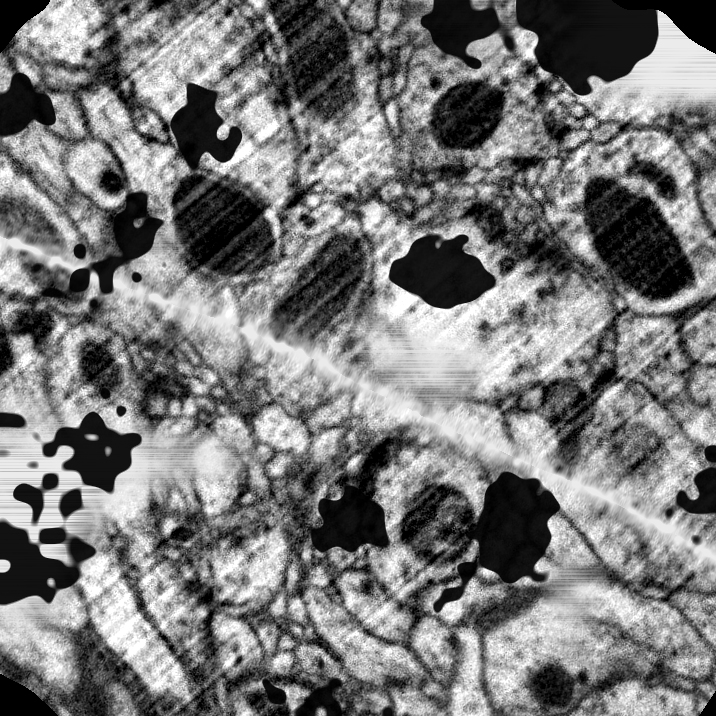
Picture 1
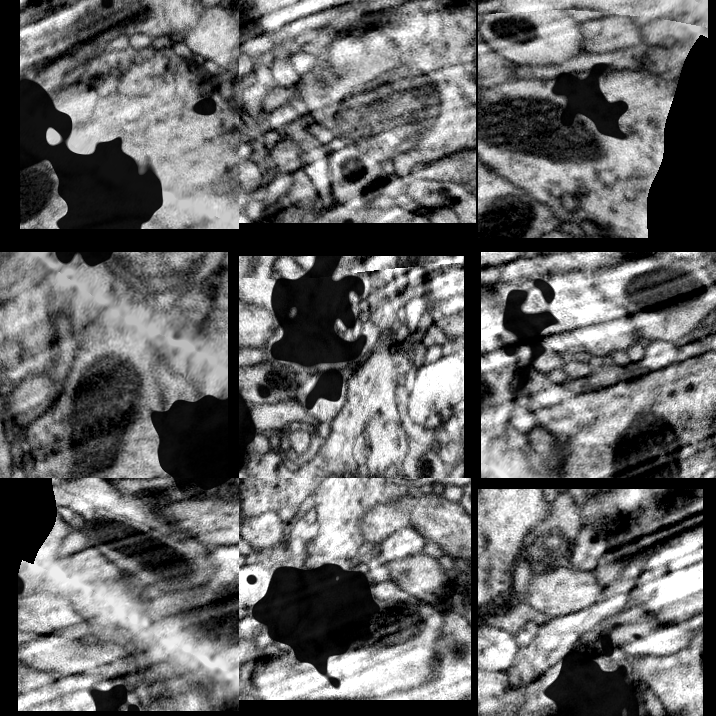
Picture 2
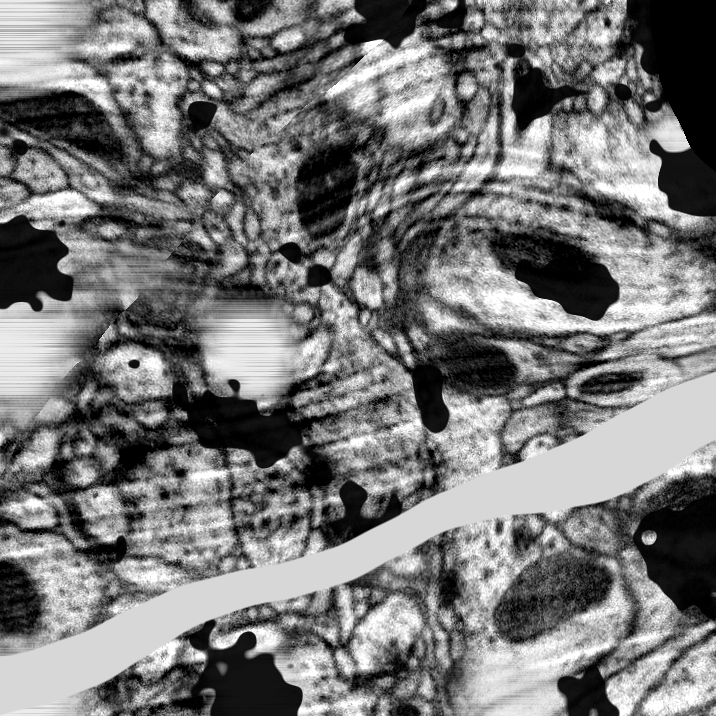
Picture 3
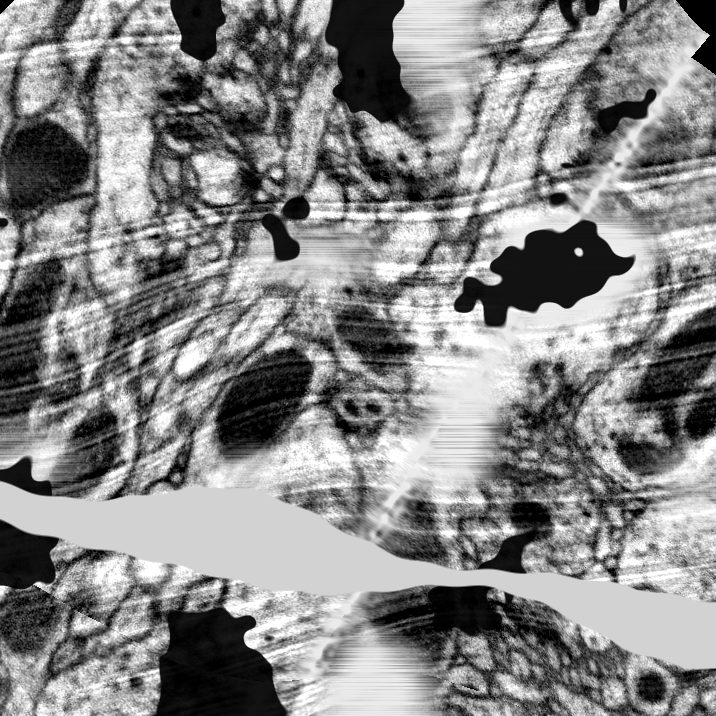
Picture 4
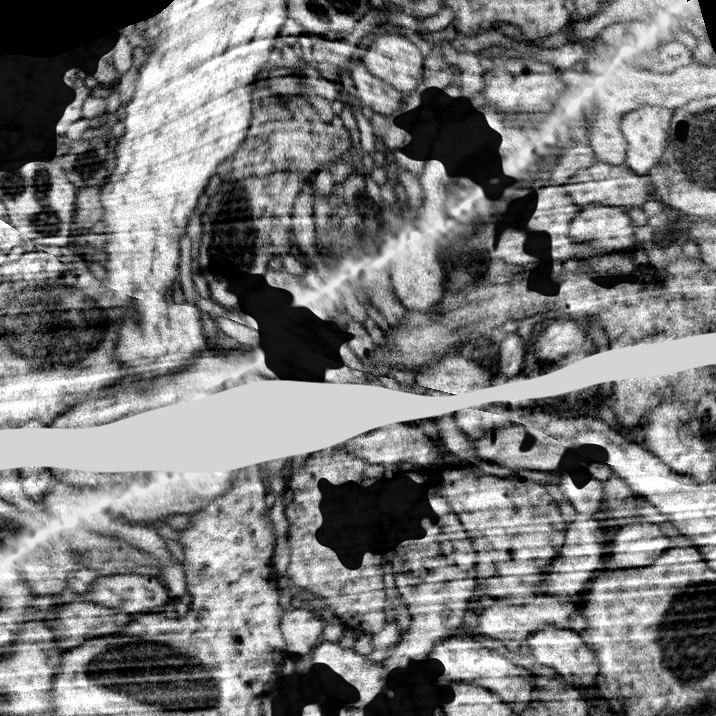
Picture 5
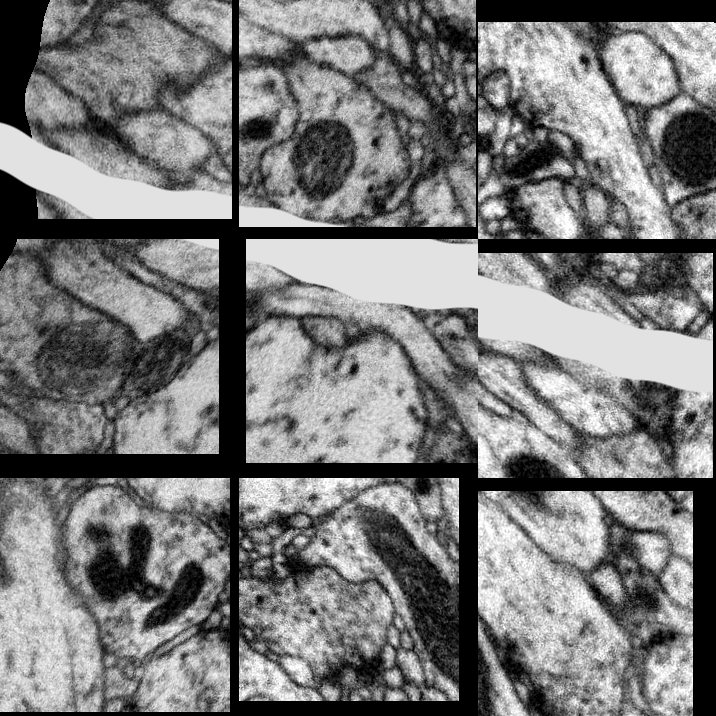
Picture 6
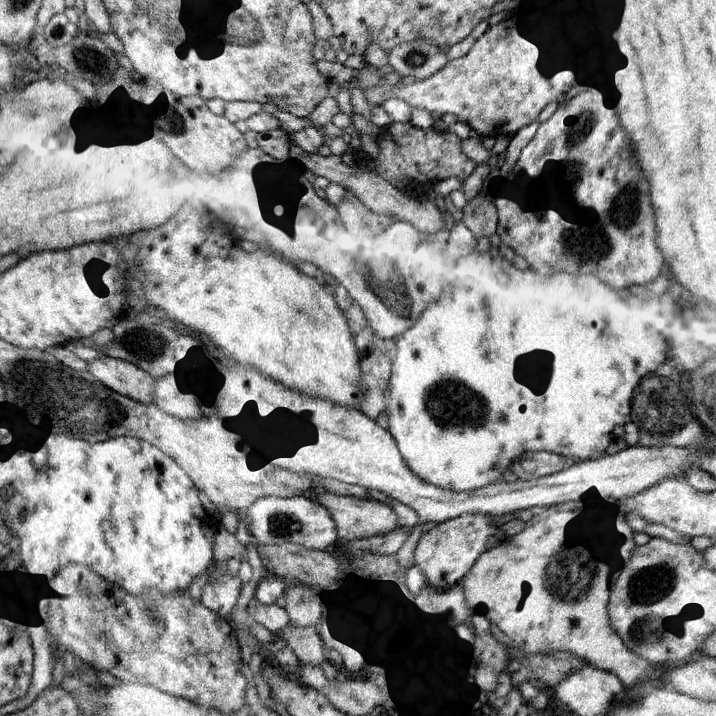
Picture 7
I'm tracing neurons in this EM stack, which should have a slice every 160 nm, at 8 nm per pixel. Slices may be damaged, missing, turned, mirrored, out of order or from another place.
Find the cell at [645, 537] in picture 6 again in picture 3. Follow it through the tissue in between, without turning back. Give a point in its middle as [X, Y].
[625, 383]

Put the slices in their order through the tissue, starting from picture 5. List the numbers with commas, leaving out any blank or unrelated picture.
5, 3, 2, 1, 4, 6, 7

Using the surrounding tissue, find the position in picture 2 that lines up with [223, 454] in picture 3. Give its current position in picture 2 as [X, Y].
[649, 686]

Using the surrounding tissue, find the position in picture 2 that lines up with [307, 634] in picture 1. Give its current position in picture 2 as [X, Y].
[302, 419]

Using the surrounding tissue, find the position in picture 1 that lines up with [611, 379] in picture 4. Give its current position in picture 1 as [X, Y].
[581, 252]

